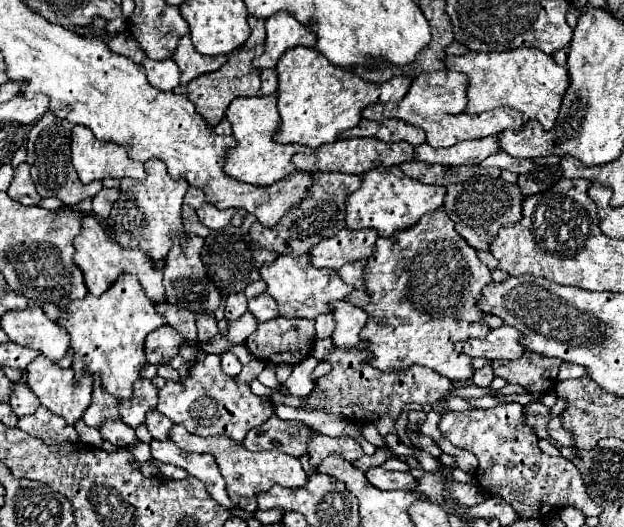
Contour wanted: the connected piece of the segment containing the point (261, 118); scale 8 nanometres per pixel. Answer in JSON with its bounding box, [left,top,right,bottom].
[225,95,313,187]

